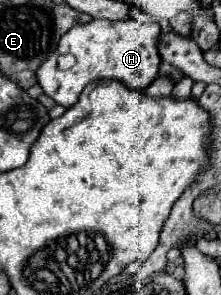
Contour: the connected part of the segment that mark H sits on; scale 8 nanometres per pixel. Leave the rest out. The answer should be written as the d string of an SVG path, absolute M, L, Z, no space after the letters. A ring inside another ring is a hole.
M92 19L86 25L76 25L60 39L56 53L38 69L38 83L48 97L64 107L72 107L82 89L96 79L118 79L130 89L142 91L158 75L162 61L158 53L160 37L162 29L158 23L138 25L132 19L116 23Z

